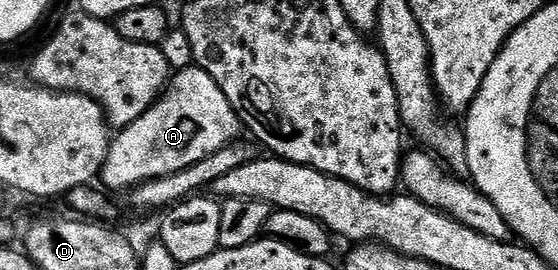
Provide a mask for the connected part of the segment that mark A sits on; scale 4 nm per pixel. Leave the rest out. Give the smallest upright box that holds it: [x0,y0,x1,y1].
[100,66,243,190]

